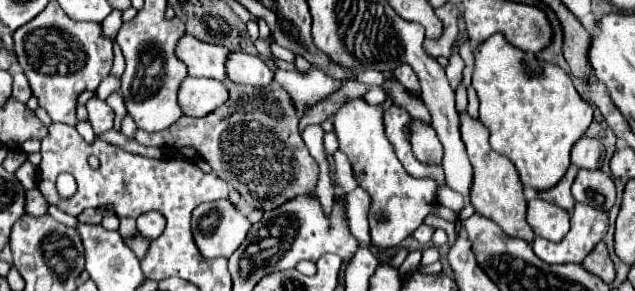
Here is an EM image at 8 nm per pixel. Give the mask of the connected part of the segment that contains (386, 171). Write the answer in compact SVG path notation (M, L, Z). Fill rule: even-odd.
M353 99L335 113L333 125L339 139L339 149L349 157L359 185L371 195L371 245L379 251L395 249L423 223L425 215L433 211L437 183L433 179L415 179L403 169L395 157L393 145L385 137L381 105L367 105L363 99Z

